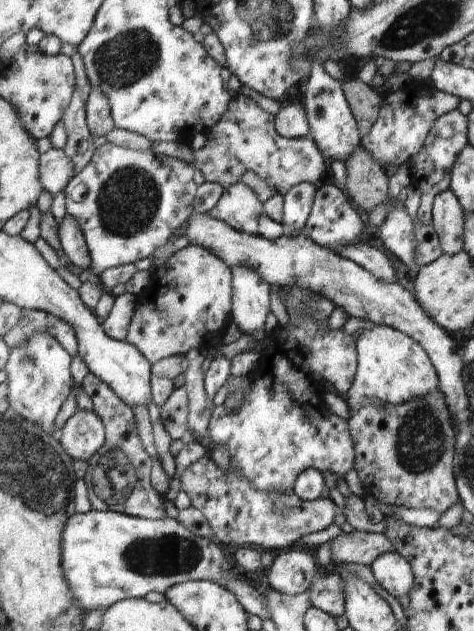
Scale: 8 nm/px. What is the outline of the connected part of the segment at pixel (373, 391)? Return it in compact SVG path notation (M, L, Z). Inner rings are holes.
M376 324L373 329L363 329L357 341L358 371L353 385L344 395L351 415L362 409L365 398L376 397L383 404L400 405L401 403L411 402L411 399L438 391L438 383L440 381L438 380L437 369L434 367L433 361L430 360L429 353L417 340L411 339L405 332Z

